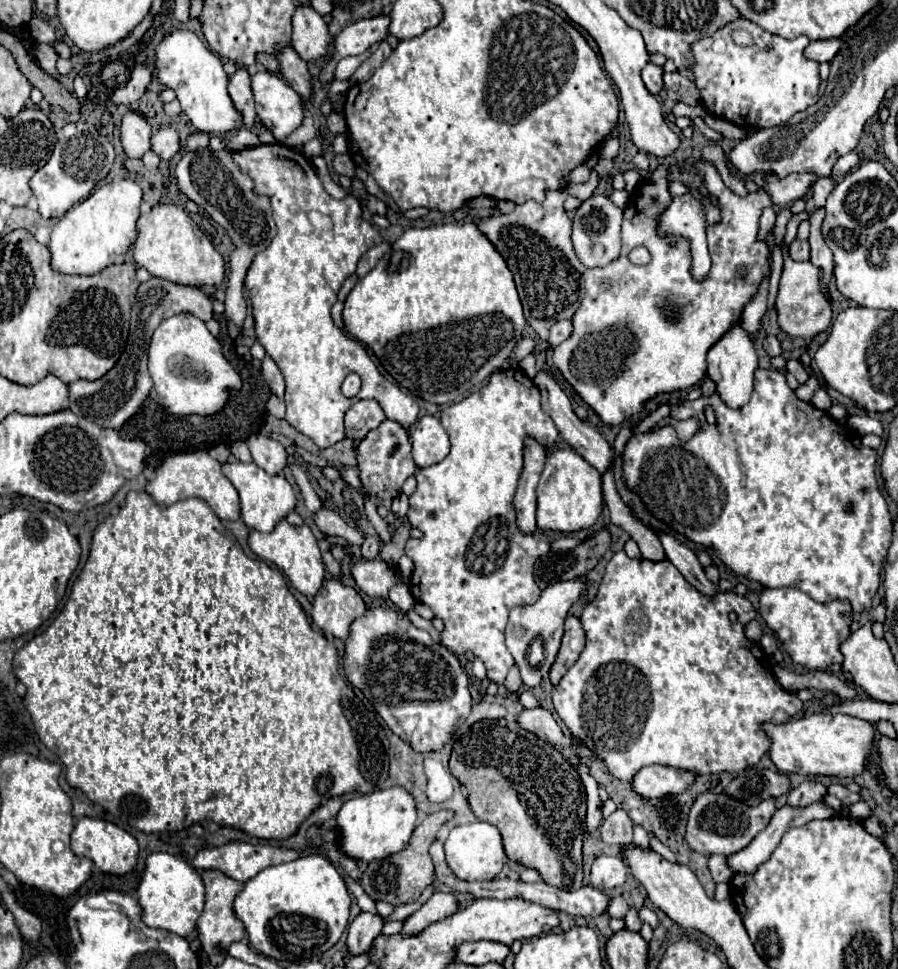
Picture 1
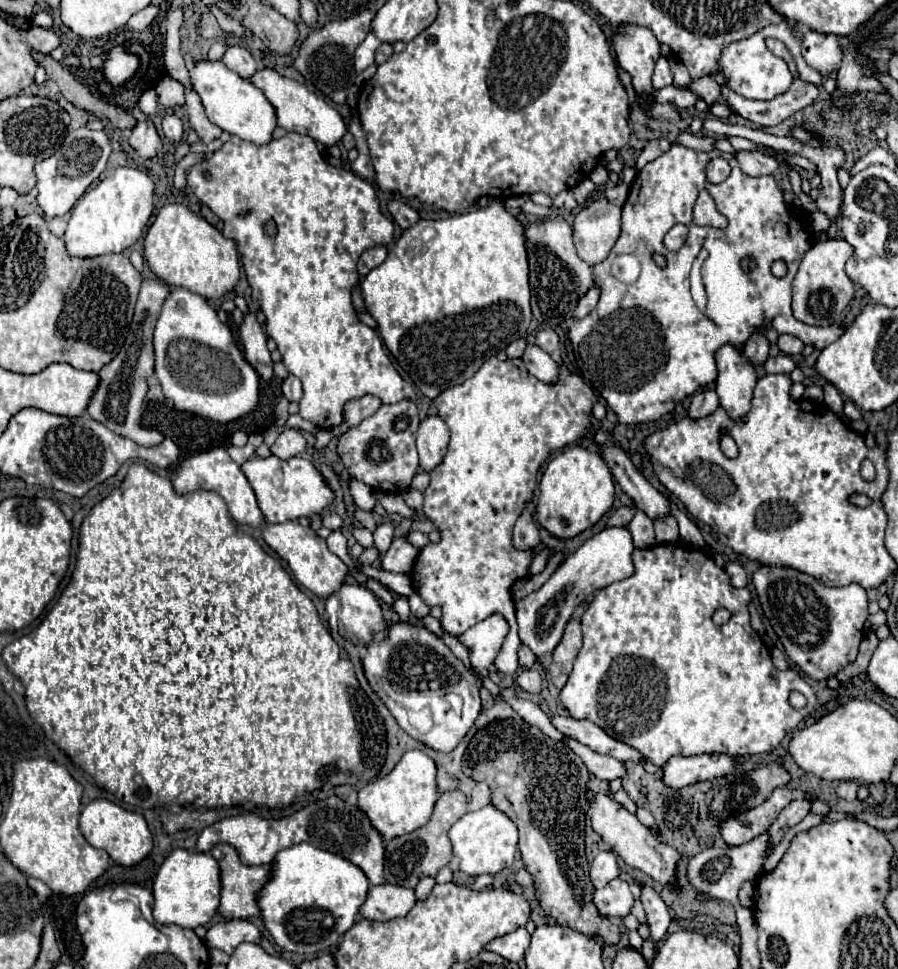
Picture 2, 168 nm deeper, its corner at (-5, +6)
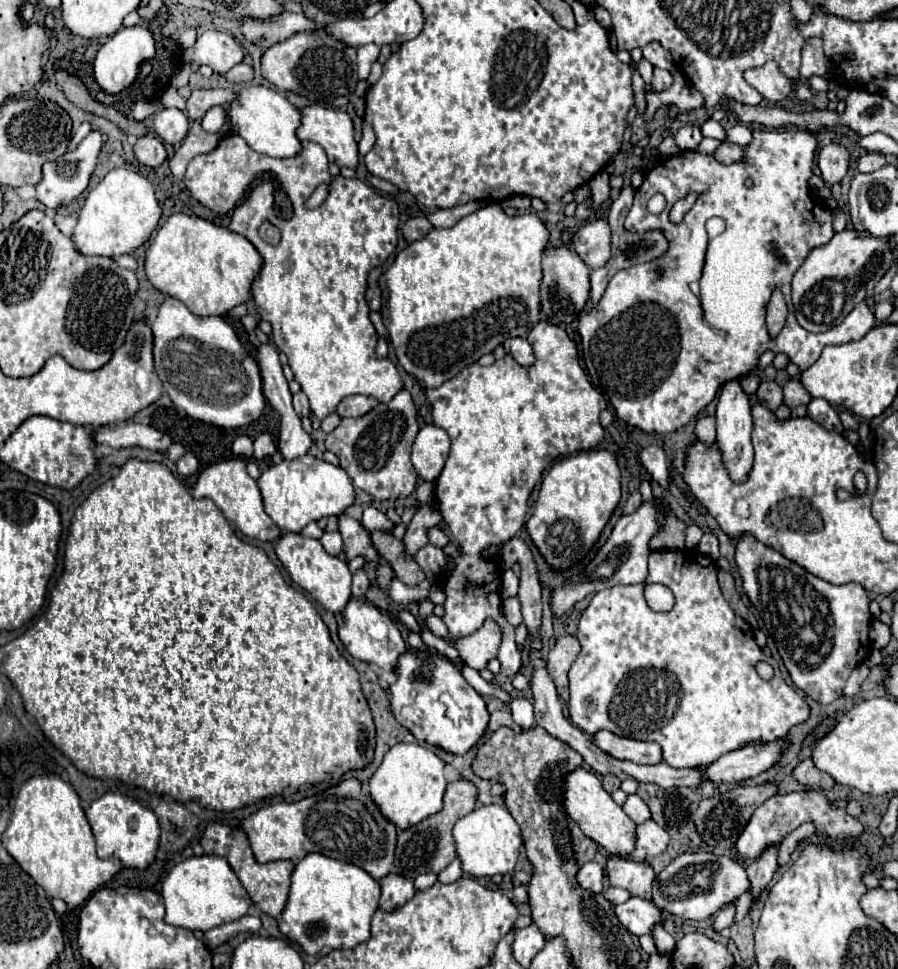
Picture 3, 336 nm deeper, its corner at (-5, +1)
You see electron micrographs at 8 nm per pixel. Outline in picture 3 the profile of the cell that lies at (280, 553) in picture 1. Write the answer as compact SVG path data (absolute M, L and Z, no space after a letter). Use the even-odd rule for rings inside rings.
M285 532L275 542L275 552L281 564L287 568L291 580L299 584L303 590L307 590L325 610L333 614L345 610L347 602L351 600L351 570L345 560L327 554L319 540L305 538L301 534L291 534L291 532Z

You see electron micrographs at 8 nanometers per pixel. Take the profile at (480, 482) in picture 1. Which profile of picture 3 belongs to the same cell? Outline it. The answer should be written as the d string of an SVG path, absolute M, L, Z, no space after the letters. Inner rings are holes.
M539 322L529 332L529 344L533 346L535 362L521 366L511 356L495 360L491 366L471 364L465 366L455 378L443 382L439 388L423 388L431 402L433 424L443 428L451 438L451 452L447 464L435 484L435 498L443 506L443 520L447 522L453 536L459 540L459 556L453 558L455 566L445 576L443 588L447 594L445 616L449 638L465 638L477 632L487 618L493 618L501 628L499 662L501 674L513 678L521 668L521 652L515 642L515 628L501 614L499 596L499 566L493 560L481 556L481 550L491 544L505 544L523 526L523 518L529 510L529 496L535 484L541 480L547 466L561 456L571 456L581 450L591 450L603 438L603 426L599 422L601 410L607 408L607 400L591 386L587 374L579 366L577 344L569 334L555 324Z

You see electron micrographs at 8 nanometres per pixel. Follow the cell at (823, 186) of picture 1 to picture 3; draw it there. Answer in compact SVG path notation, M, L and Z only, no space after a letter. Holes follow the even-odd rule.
M709 118L703 126L701 126L701 132L703 136L711 136L711 138L717 138L717 140L723 140L725 138L725 130L719 122L715 122L713 118Z

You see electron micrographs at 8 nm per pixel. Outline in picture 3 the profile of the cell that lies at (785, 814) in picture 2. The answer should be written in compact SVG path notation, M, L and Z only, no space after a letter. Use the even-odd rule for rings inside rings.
M777 846L767 848L753 864L747 866L747 876L749 876L749 894L753 902L761 896L761 892L767 888L767 884L773 880L773 874L777 872Z

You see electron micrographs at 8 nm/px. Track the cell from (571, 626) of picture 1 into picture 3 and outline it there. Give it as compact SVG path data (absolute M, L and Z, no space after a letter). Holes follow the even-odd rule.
M563 636L557 640L557 644L553 646L553 650L547 656L547 670L549 676L553 678L557 692L563 700L569 700L569 680L567 680L567 672L571 668L571 664L575 662L575 658L579 656L579 640L575 636Z

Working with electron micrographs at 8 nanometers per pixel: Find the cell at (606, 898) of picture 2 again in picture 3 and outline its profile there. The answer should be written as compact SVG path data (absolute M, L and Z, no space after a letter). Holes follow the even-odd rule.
M629 898L627 902L615 906L615 914L619 922L635 936L651 934L651 930L657 924L663 924L663 918L667 918L667 914L643 898Z

